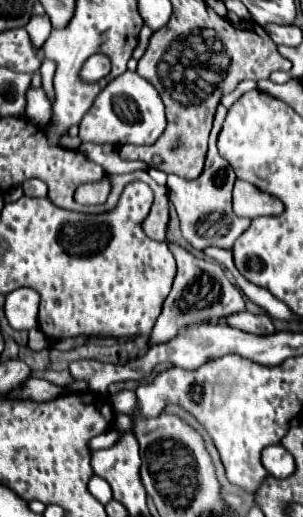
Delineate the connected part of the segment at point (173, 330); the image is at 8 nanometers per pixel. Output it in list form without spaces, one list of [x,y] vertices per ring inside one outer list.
[[[166,240],[170,252],[176,258],[178,264],[178,272],[174,276],[174,284],[172,290],[168,294],[168,298],[162,304],[162,312],[150,332],[150,342],[148,348],[164,344],[168,340],[172,340],[180,330],[192,326],[192,324],[200,324],[200,322],[220,322],[236,312],[246,310],[242,292],[226,278],[224,268],[220,264],[210,264],[202,258],[196,258],[194,254],[190,254],[186,248],[182,248],[178,242]]]

